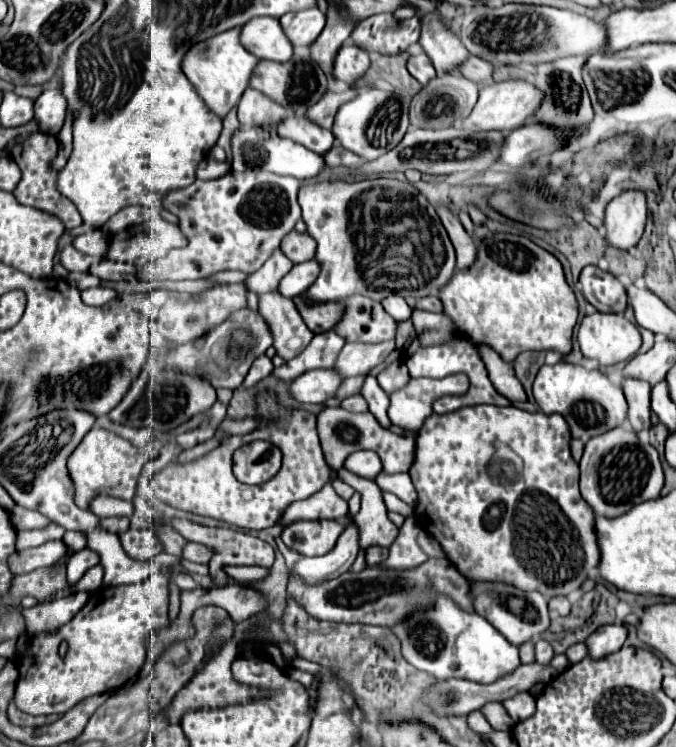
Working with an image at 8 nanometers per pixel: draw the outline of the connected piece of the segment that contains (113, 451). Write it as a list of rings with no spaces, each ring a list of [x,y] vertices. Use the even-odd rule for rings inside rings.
[[[94,425],[68,457],[68,473],[74,483],[74,503],[80,509],[88,509],[88,503],[94,495],[112,495],[112,497],[130,501],[136,493],[140,471],[150,457],[156,457],[156,453],[152,453],[148,447],[136,449],[132,443],[118,437],[116,433],[110,433]],[[102,475],[104,475],[104,481],[100,479]]]

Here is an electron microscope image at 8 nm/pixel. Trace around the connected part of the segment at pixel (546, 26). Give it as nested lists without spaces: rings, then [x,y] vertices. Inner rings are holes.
[[[502,5],[500,9],[476,7],[462,19],[460,41],[464,47],[490,63],[522,65],[522,63],[546,63],[568,55],[594,55],[608,47],[606,25],[576,15],[572,11],[560,11],[554,7],[538,5]]]

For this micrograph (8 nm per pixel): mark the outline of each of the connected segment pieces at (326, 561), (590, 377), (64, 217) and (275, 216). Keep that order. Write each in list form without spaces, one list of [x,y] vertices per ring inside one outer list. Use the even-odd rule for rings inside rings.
[[[352,521],[342,531],[336,547],[330,553],[326,553],[322,557],[302,557],[296,563],[294,571],[290,571],[290,573],[300,575],[310,585],[320,583],[324,579],[334,579],[334,577],[340,577],[342,573],[350,571],[352,563],[358,557],[358,551],[360,551],[358,525]]]
[[[566,361],[540,367],[534,381],[534,399],[542,413],[560,413],[562,417],[566,417],[572,437],[582,439],[584,443],[590,437],[596,437],[600,433],[610,431],[612,427],[622,425],[622,421],[626,419],[626,399],[622,387],[612,385],[608,377],[600,371],[588,371],[582,365],[570,365]]]
[[[32,133],[22,143],[18,143],[12,149],[12,159],[18,163],[18,167],[22,171],[22,179],[12,193],[22,205],[46,211],[46,213],[58,217],[66,229],[74,229],[74,227],[82,225],[82,221],[80,221],[80,213],[76,213],[74,205],[56,193],[56,173],[52,173],[52,167],[50,167],[50,161],[56,157],[56,151],[58,151],[56,137],[52,137],[52,135],[46,137],[46,133]]]
[[[268,171],[252,173],[226,173],[216,181],[196,179],[188,189],[172,191],[164,199],[164,209],[180,219],[180,229],[188,237],[188,245],[182,249],[172,249],[166,257],[154,263],[152,279],[204,279],[212,273],[236,269],[246,275],[258,271],[266,259],[278,249],[282,237],[290,233],[300,219],[300,205],[296,201],[300,183],[294,177],[280,177]]]

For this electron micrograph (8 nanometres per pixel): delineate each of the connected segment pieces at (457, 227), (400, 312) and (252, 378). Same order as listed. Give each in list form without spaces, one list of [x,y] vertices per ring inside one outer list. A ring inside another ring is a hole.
[[[446,207],[438,209],[438,217],[442,219],[442,225],[446,227],[446,231],[450,235],[450,241],[456,249],[456,267],[458,269],[468,269],[472,265],[472,261],[476,261],[476,245],[474,245],[472,237],[464,231],[458,217],[452,215]]]
[[[390,295],[382,301],[386,313],[390,313],[396,321],[404,321],[404,319],[410,319],[412,315],[412,309],[408,307],[408,303],[400,297],[400,295]]]
[[[260,355],[260,357],[252,363],[252,367],[250,367],[250,373],[246,375],[244,387],[250,387],[250,385],[258,383],[258,381],[260,381],[260,379],[264,379],[266,375],[270,375],[270,373],[272,373],[272,369],[274,369],[272,361],[270,361],[266,355]]]

